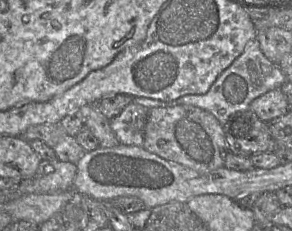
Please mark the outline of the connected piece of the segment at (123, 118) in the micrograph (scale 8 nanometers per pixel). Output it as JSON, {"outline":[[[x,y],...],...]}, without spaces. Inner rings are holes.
{"outline":[[[132,101],[118,116],[110,119],[110,127],[120,144],[143,146],[148,112],[146,107]]]}

